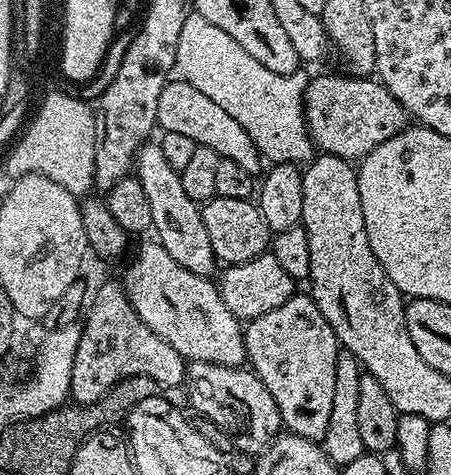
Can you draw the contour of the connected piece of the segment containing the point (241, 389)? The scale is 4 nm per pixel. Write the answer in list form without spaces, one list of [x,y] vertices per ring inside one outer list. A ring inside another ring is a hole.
[[[193,361],[186,369],[186,390],[192,405],[208,421],[213,421],[232,440],[236,449],[259,455],[268,442],[281,432],[282,422],[274,395],[266,391],[262,379],[251,368]]]

